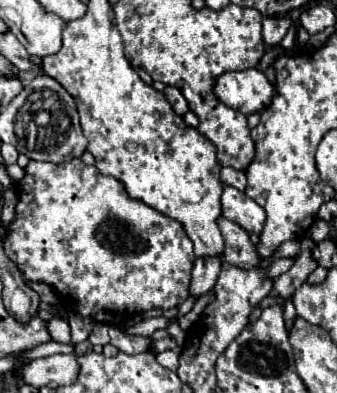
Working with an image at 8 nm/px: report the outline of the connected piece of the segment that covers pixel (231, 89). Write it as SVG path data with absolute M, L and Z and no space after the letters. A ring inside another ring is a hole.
M244 69L220 75L216 79L214 93L228 107L242 111L244 115L252 115L264 111L272 103L276 87L260 69Z

